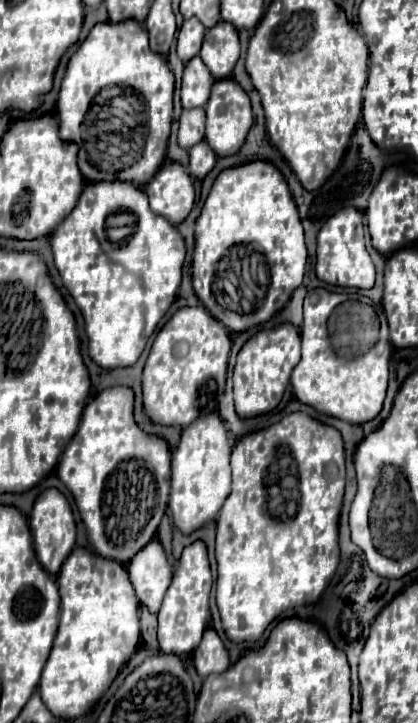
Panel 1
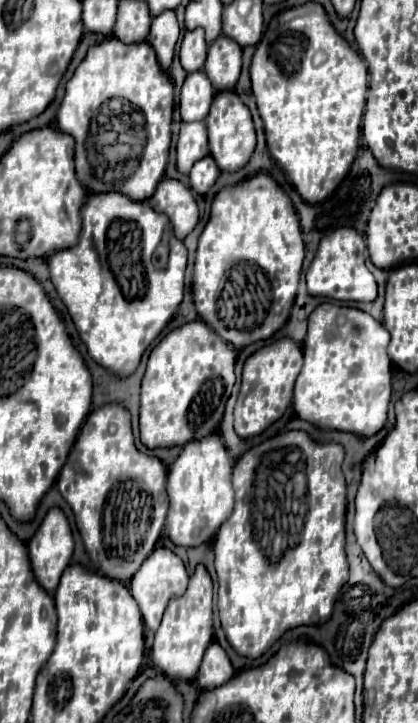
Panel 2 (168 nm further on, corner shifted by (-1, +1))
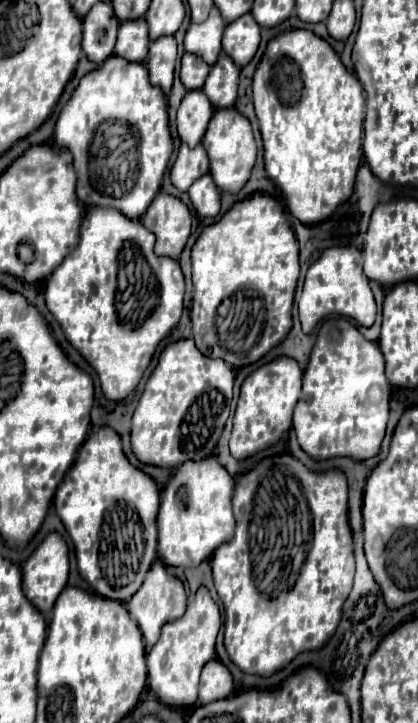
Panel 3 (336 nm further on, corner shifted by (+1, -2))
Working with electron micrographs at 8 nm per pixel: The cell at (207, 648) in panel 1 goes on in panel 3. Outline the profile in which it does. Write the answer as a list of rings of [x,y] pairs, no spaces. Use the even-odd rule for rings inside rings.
[[[210,660],[202,668],[198,702],[200,704],[210,704],[210,702],[228,698],[232,694],[232,688],[234,688],[234,682],[232,682],[230,670],[220,660]]]

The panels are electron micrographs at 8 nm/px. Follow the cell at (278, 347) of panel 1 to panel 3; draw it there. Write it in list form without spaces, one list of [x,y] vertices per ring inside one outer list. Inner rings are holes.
[[[280,356],[258,370],[254,370],[242,384],[238,408],[234,414],[234,428],[230,440],[230,452],[234,458],[248,458],[266,446],[278,442],[278,438],[292,426],[292,412],[300,400],[302,368],[294,358]]]

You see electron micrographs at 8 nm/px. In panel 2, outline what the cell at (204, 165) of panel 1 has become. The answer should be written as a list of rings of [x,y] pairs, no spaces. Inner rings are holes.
[[[204,157],[202,161],[198,161],[198,165],[194,165],[194,169],[190,171],[190,185],[196,193],[200,195],[206,195],[208,189],[216,183],[220,175],[220,169],[218,165],[214,165],[214,159],[212,157]]]

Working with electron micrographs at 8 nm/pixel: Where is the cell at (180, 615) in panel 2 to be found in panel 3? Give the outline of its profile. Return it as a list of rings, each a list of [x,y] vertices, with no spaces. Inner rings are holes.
[[[206,586],[188,598],[184,616],[164,624],[160,640],[148,650],[148,686],[164,704],[192,706],[198,700],[198,680],[202,666],[214,658],[214,644],[220,630],[220,610]]]

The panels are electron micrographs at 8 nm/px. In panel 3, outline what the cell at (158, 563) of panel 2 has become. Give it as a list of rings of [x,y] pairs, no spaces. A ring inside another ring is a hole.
[[[156,560],[152,564],[152,568],[148,570],[148,576],[144,580],[144,584],[138,588],[136,596],[132,596],[132,600],[126,602],[126,608],[130,612],[130,616],[138,622],[140,630],[142,630],[142,636],[146,640],[146,646],[154,646],[158,642],[158,636],[160,636],[160,628],[174,620],[174,618],[180,618],[186,610],[186,590],[184,590],[184,584],[180,578],[176,578],[174,574],[168,572],[166,564],[162,560]]]

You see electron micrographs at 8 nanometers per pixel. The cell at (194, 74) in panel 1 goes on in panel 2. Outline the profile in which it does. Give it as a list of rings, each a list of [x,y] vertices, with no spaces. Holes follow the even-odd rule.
[[[204,71],[190,73],[180,93],[180,115],[182,121],[204,121],[214,99],[214,87]]]

